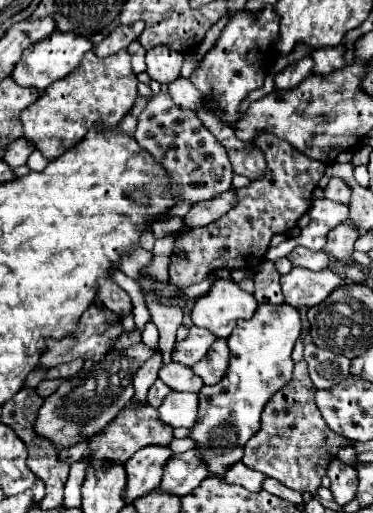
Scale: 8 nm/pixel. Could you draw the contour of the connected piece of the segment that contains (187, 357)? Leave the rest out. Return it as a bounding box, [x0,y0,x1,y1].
[171,327,215,367]

